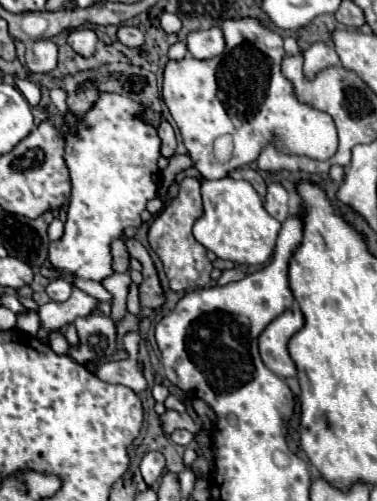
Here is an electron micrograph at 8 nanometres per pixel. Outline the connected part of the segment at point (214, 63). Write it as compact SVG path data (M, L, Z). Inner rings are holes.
M256 17L224 19L222 31L226 37L222 57L196 59L186 55L180 61L168 61L164 69L162 99L202 177L222 179L228 171L256 161L262 147L272 137L286 153L306 155L320 161L330 159L338 147L334 121L326 111L302 103L296 97L294 85L282 77L282 37ZM226 133L234 139L234 151L230 161L220 163L214 155L214 141Z

